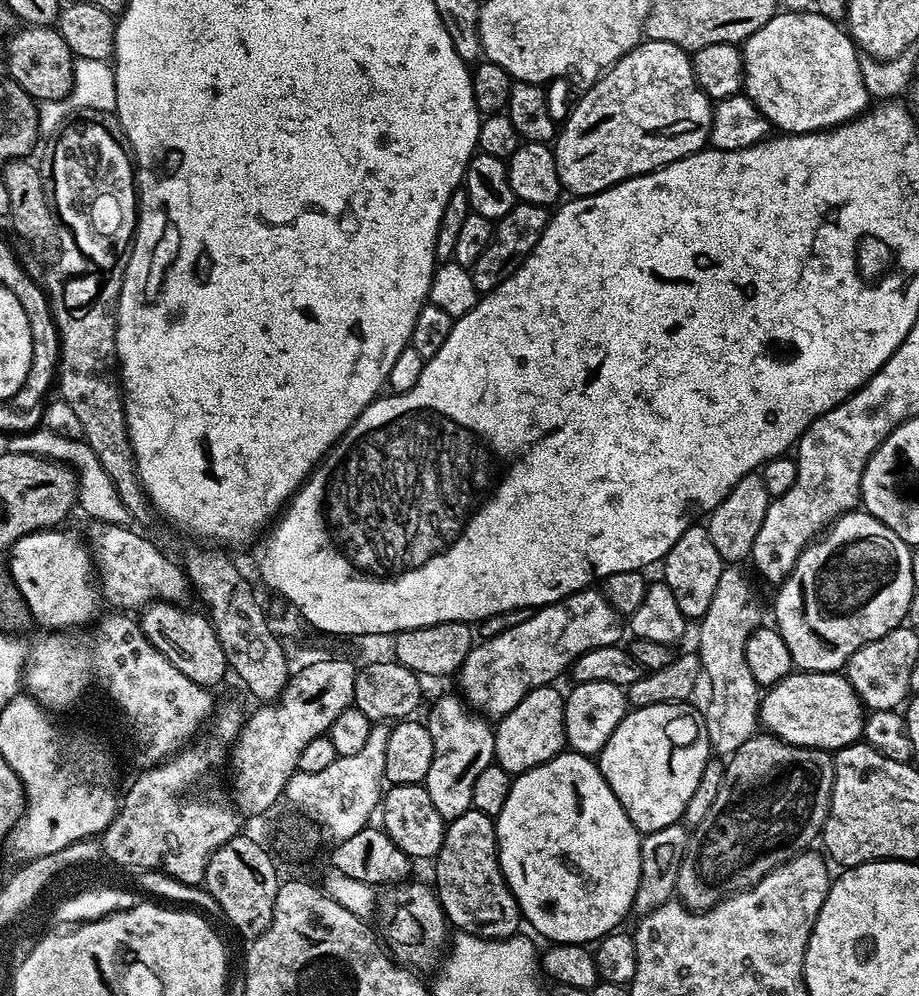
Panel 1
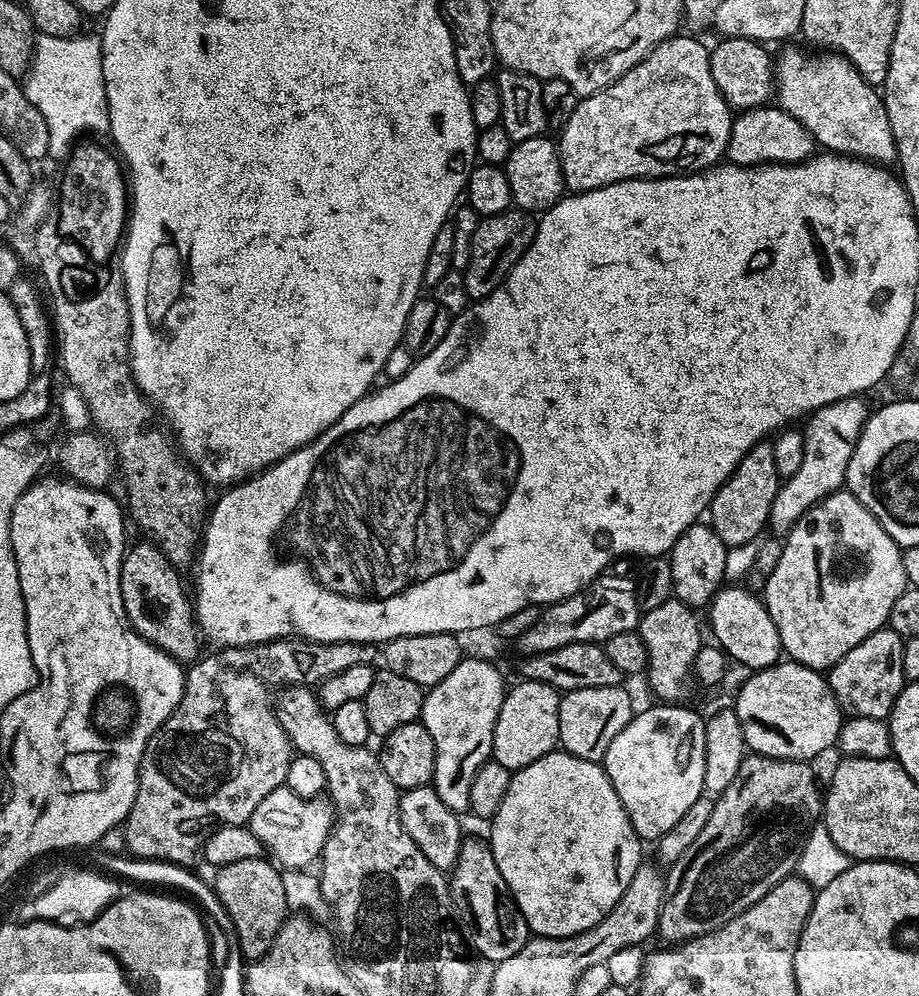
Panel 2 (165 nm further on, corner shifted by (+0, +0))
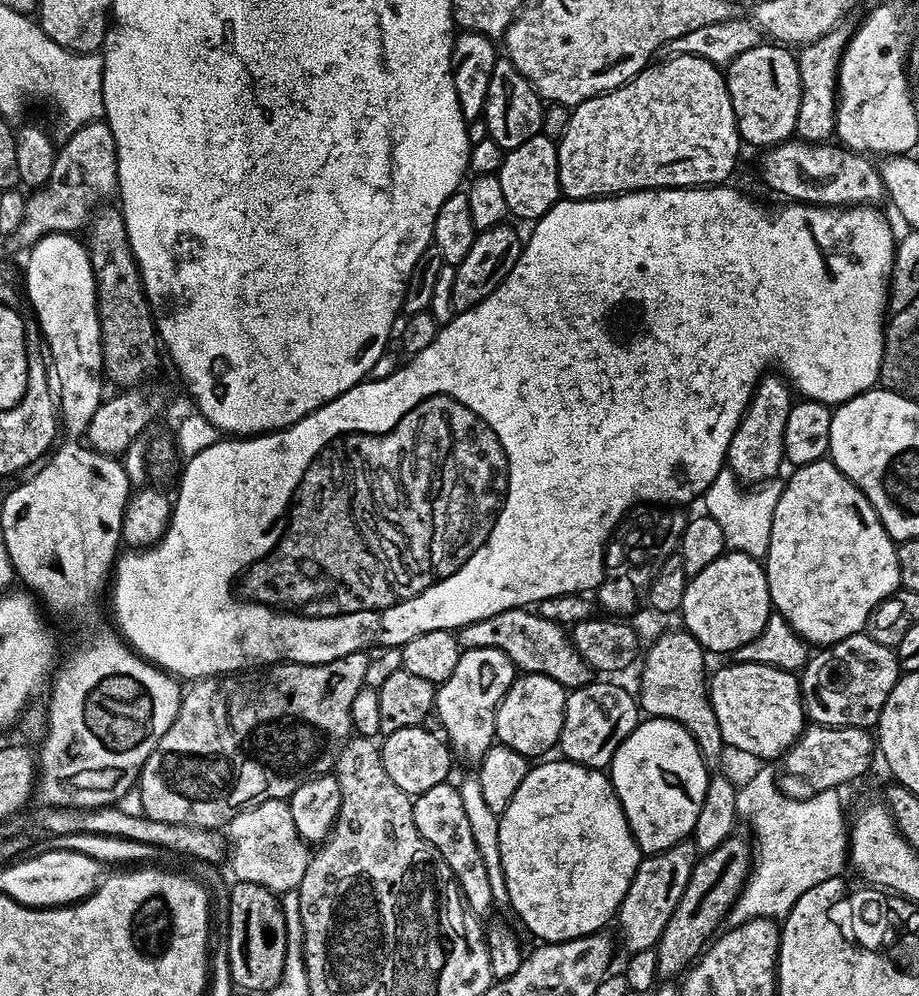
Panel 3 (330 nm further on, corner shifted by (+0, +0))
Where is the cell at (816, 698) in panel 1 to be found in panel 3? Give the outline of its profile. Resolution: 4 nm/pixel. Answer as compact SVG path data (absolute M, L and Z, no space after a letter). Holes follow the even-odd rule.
M733 662L726 663L725 668L720 668L716 673L714 671L710 676L710 695L714 714L717 715L718 725L721 727L722 738L724 739L725 745L729 749L737 748L740 752L745 752L748 756L757 756L760 762L772 762L775 758L783 757L785 750L796 741L801 734L804 733L806 727L806 713L804 710L804 699L800 696L800 681L791 671L786 669L775 668L773 665L764 664L737 664Z

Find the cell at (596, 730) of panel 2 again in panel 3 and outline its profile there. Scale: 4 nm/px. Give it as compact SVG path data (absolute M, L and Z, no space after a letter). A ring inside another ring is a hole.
M600 678L591 684L583 684L581 688L571 689L566 695L559 755L587 768L607 769L618 746L622 746L624 739L635 730L641 719L642 711L637 697L607 679Z

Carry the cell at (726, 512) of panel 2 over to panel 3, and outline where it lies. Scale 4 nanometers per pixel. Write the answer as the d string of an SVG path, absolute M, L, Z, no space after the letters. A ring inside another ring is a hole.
M765 374L756 383L752 400L738 422L738 430L734 430L734 438L730 438L728 447L727 467L739 478L741 485L761 484L764 480L775 480L781 475L780 464L785 463L786 418L790 418L793 403L793 389L783 375Z

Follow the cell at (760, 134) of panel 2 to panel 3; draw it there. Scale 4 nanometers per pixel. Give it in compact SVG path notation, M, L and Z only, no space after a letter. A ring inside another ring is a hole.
M799 138L785 140L763 153L764 161L760 164L760 172L764 180L788 202L801 204L818 204L826 208L843 208L845 206L876 206L885 199L884 183L880 177L880 169L871 164L867 155L851 152L850 149L837 146L835 143L808 143Z

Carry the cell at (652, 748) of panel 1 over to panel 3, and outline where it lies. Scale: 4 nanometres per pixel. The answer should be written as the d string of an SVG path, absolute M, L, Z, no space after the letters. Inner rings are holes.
M653 716L641 719L629 736L618 746L610 765L610 779L620 799L622 810L632 827L641 853L651 854L670 850L670 846L689 839L695 830L699 810L706 798L710 768L704 762L700 746L687 729L677 721Z

